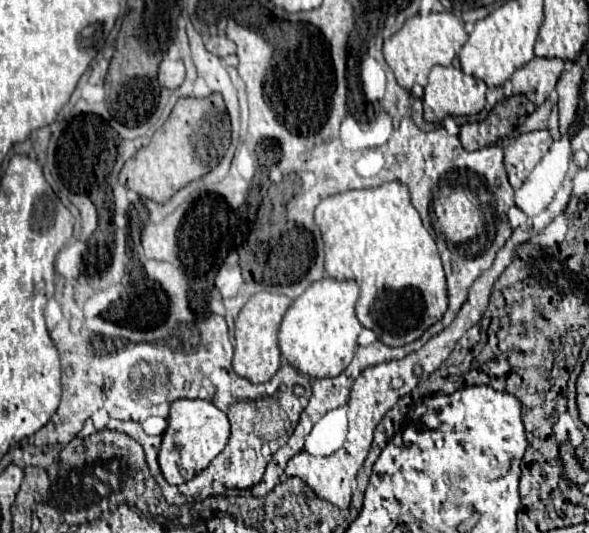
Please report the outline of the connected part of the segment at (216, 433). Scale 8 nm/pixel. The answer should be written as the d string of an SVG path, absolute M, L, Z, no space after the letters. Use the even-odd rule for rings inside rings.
M178 399L170 407L168 427L162 435L158 463L170 485L182 485L204 471L210 461L226 447L230 439L230 423L224 411L206 399Z

